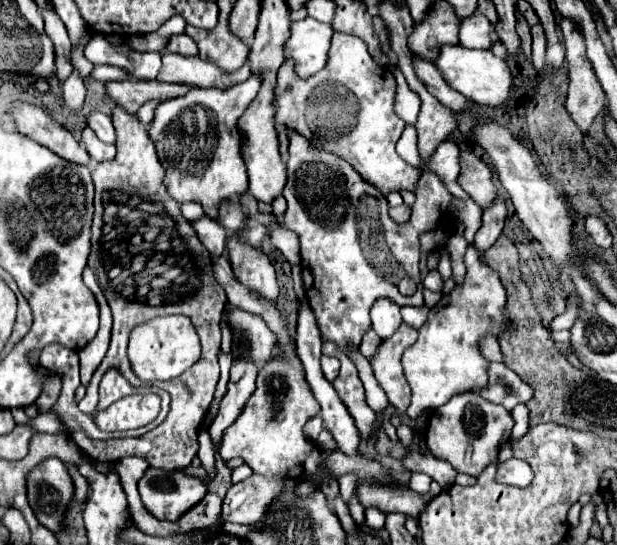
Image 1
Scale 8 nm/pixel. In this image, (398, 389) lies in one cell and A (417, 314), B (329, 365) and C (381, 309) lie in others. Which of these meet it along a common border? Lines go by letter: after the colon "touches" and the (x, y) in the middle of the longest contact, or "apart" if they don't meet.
A: touches (410, 325)
B: apart
C: touches (394, 332)

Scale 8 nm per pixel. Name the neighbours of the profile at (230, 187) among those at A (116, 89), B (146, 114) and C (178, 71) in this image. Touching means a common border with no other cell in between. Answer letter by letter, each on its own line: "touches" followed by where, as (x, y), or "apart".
A: touches (177, 96)
B: touches (153, 114)
C: touches (220, 88)

